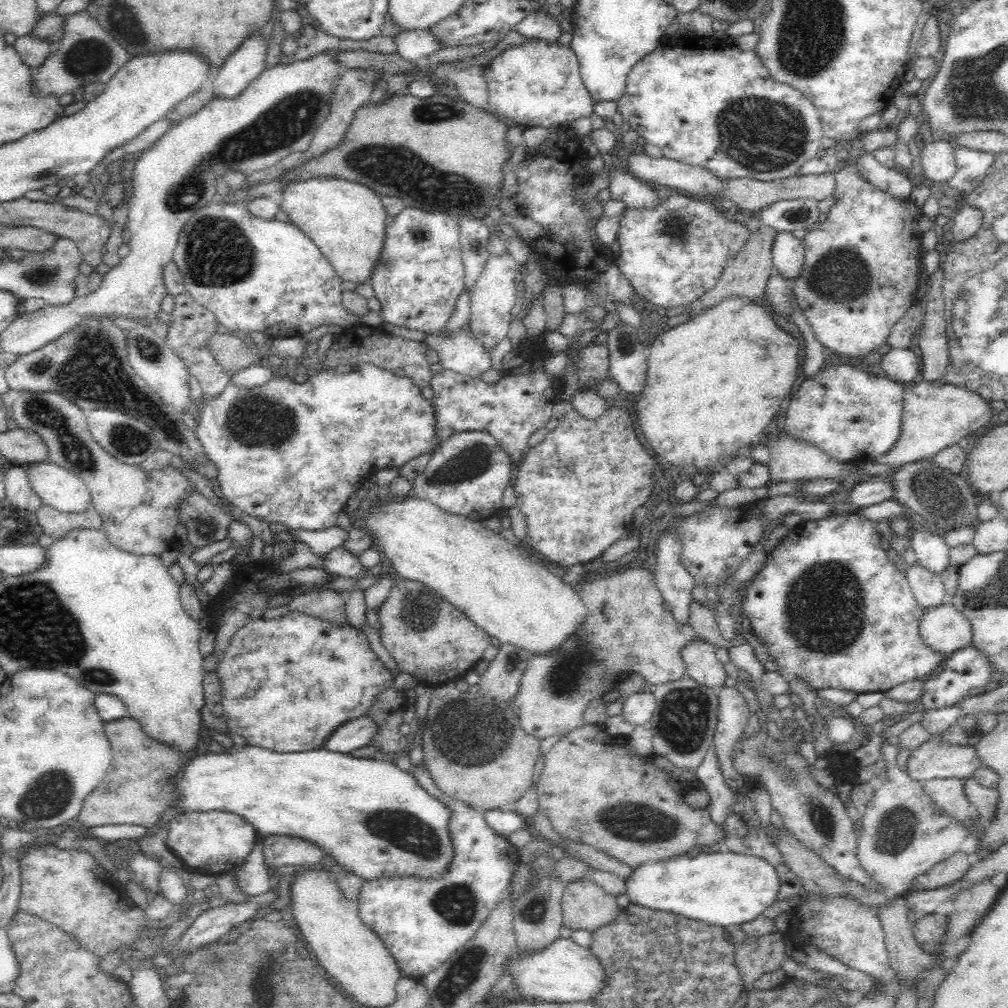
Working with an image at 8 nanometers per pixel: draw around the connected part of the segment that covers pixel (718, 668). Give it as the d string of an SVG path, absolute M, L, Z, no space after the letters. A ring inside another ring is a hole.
M696 638L680 650L686 676L702 686L720 690L726 680L726 671L716 658L717 649L710 643Z

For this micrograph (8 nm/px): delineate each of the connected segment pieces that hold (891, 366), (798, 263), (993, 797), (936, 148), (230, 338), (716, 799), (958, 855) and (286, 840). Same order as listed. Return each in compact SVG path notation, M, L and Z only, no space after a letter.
M903 348L891 349L880 360L885 376L906 386L919 380L920 365L918 356L912 350Z
M777 231L771 250L774 269L789 283L802 274L802 263L805 259L803 239L792 233Z
M968 778L963 784L965 797L978 814L981 824L988 824L994 816L999 801L997 789L982 786L976 779Z
M927 139L920 152L922 170L928 184L936 186L956 174L955 145L947 140Z
M222 330L208 338L208 349L229 375L259 360L244 340Z
M713 744L706 754L703 764L696 768L695 778L700 786L704 787L709 794L709 815L714 824L722 825L726 820L727 814L731 811L736 790L732 790L724 780L718 755L714 754Z
M960 850L938 862L916 879L926 890L948 886L956 882L968 870L972 861L972 856Z
M270 835L262 838L264 862L270 868L316 864L324 852L314 843L288 835Z

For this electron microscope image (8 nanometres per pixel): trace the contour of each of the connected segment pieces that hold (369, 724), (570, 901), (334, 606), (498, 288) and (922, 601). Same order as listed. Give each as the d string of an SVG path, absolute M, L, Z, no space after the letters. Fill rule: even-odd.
M365 714L346 721L327 736L324 749L340 754L368 746L377 733L377 724Z
M588 878L569 882L563 892L561 899L563 914L563 925L571 930L584 929L594 932L599 926L613 921L620 912L616 896L608 894L601 886Z
M322 588L305 595L298 594L289 602L290 613L306 613L318 619L329 620L332 625L348 625L346 597L334 589Z
M504 252L502 256L490 256L484 264L484 271L480 274L478 282L471 290L470 314L468 320L469 331L482 346L490 352L508 336L513 315L510 310L516 304L516 278L519 265L510 253Z
M917 562L905 570L905 577L922 609L931 609L947 603L941 575L930 572Z

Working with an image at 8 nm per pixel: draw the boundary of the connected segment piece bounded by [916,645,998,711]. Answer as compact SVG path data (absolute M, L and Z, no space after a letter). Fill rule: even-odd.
M970 645L952 653L937 672L924 679L924 692L916 706L927 711L959 704L965 697L970 697L971 690L984 689L996 676L986 654Z

